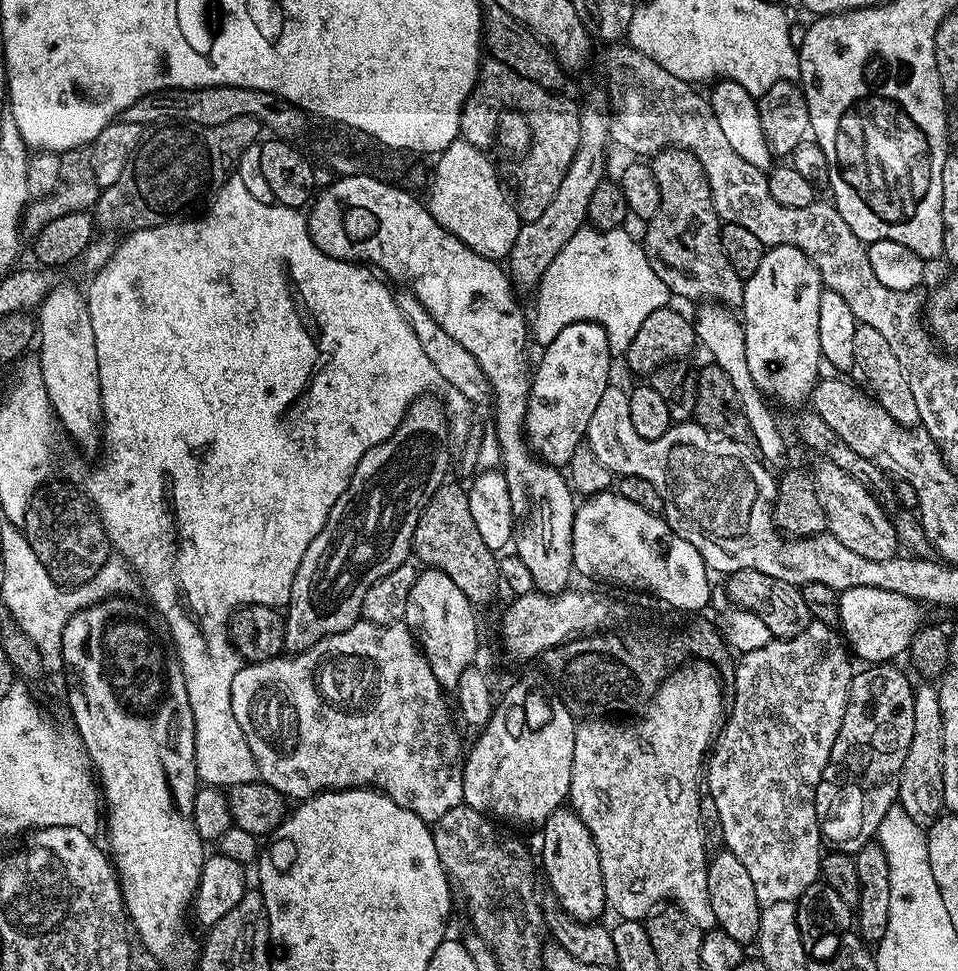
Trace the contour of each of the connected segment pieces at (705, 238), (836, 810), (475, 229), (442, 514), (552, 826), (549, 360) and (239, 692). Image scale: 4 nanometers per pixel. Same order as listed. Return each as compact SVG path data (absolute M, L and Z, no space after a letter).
M695 152L667 155L659 162L652 160L650 167L660 186L660 209L647 225L648 233L642 236L650 266L673 297L700 300L703 296L716 296L717 305L728 310L739 309L744 303L744 281L734 274L734 266L730 266L726 254L722 254L722 221Z
M873 663L871 666L861 667L860 672L857 671L852 678L850 686L850 694L848 695L848 705L846 706L846 714L842 718L842 726L838 730L838 738L834 738L834 746L830 750L830 758L826 770L822 774L822 778L816 787L816 817L820 823L820 835L825 841L828 840L833 849L849 854L855 854L858 849L867 844L873 843L878 826L882 822L882 818L886 814L886 810L890 810L897 803L897 787L900 779L900 771L903 769L903 762L906 760L907 751L910 750L911 738L914 736L914 704L916 693L914 684L908 681L908 676L904 672L899 672L895 668L896 664Z
M458 138L439 153L437 160L426 199L435 222L467 248L488 259L502 260L511 255L522 221L500 186L502 182L491 157L470 141Z
M445 482L440 485L438 491L430 498L430 502L425 506L418 518L418 526L412 535L412 552L415 559L421 565L428 568L437 568L439 572L444 572L466 594L466 598L472 601L473 605L481 606L493 595L498 592L498 556L495 551L487 548L486 543L482 542L482 536L478 532L474 522L474 517L470 512L470 502L468 501L468 492L458 485Z
M562 806L550 814L550 818L542 826L544 832L544 845L538 851L539 859L542 861L542 876L548 879L548 884L552 887L552 892L556 895L555 900L559 907L573 917L574 920L585 922L596 922L599 917L606 912L606 901L604 899L604 883L602 882L602 866L600 865L600 855L596 849L594 838L590 834L588 827L582 822L582 818L571 807Z
M578 321L576 324L566 326L547 344L543 352L544 357L541 358L537 368L535 365L532 376L526 424L530 429L531 443L535 447L537 444L544 451L543 457L554 466L566 466L587 437L590 418L594 418L594 410L598 410L598 402L602 402L602 394L606 394L610 386L611 380L608 379L612 376L614 355L607 340L606 330L594 321Z
M357 622L338 634L328 636L322 642L310 646L305 652L295 654L281 654L273 660L263 660L260 664L249 663L234 674L232 683L232 709L234 718L238 718L238 726L242 726L242 734L250 746L250 754L260 771L260 780L268 784L285 798L299 802L315 796L317 792L325 790L339 790L342 788L374 788L378 792L389 796L398 806L418 814L418 818L435 822L442 818L451 808L459 808L464 804L464 760L462 748L460 752L460 738L452 726L452 712L444 701L445 689L430 670L430 666L420 651L419 644L412 636L409 625L398 624L370 624Z

